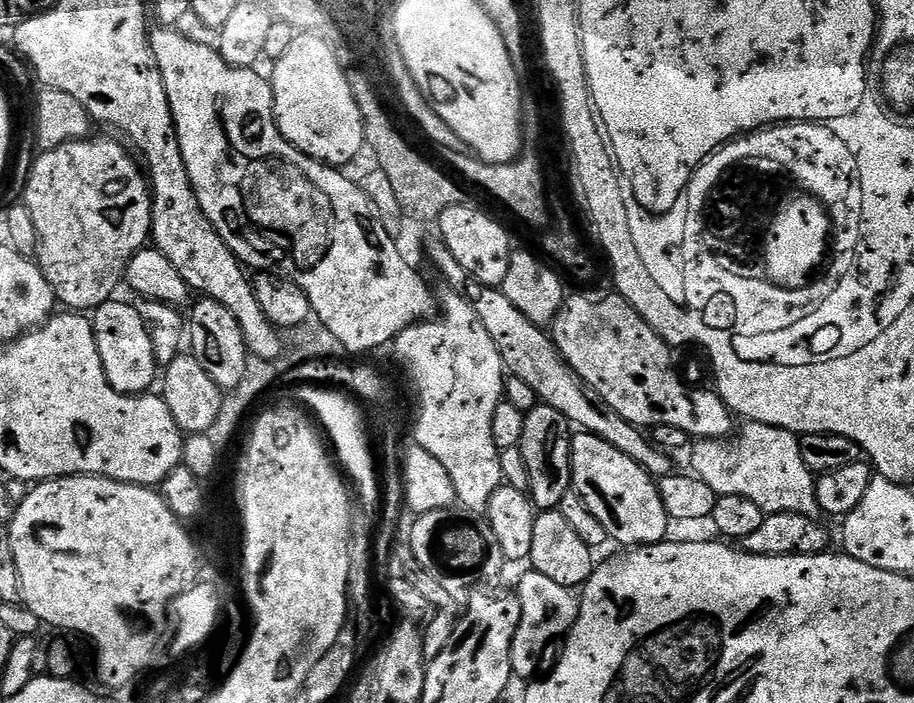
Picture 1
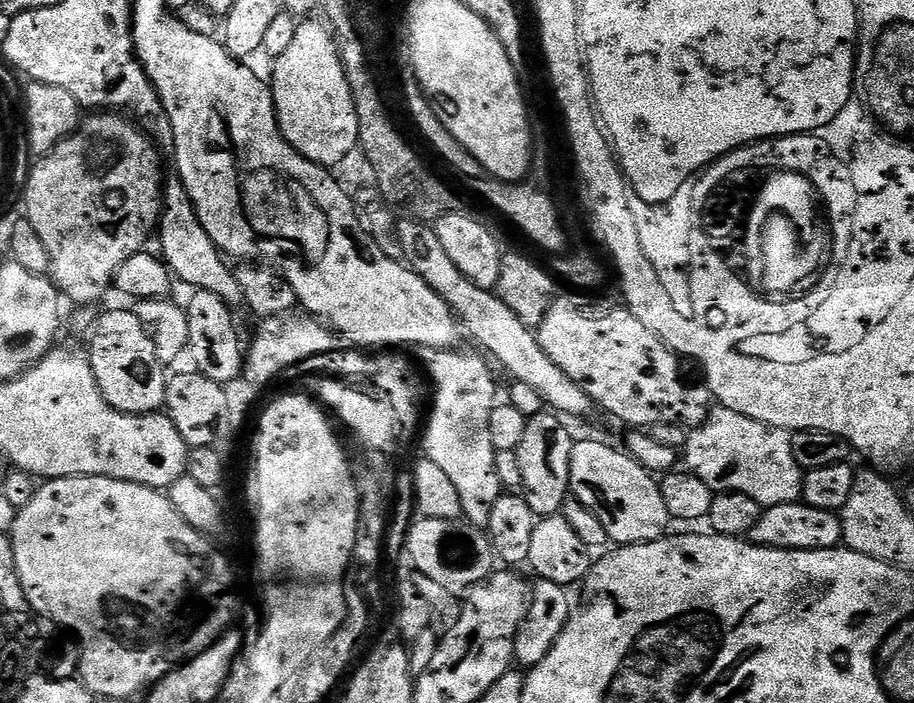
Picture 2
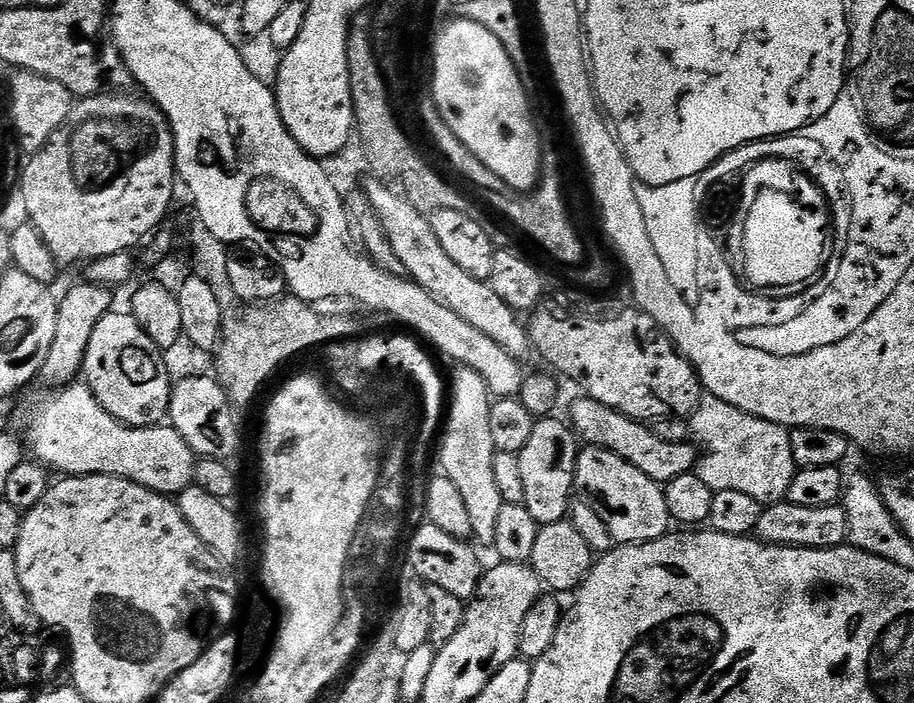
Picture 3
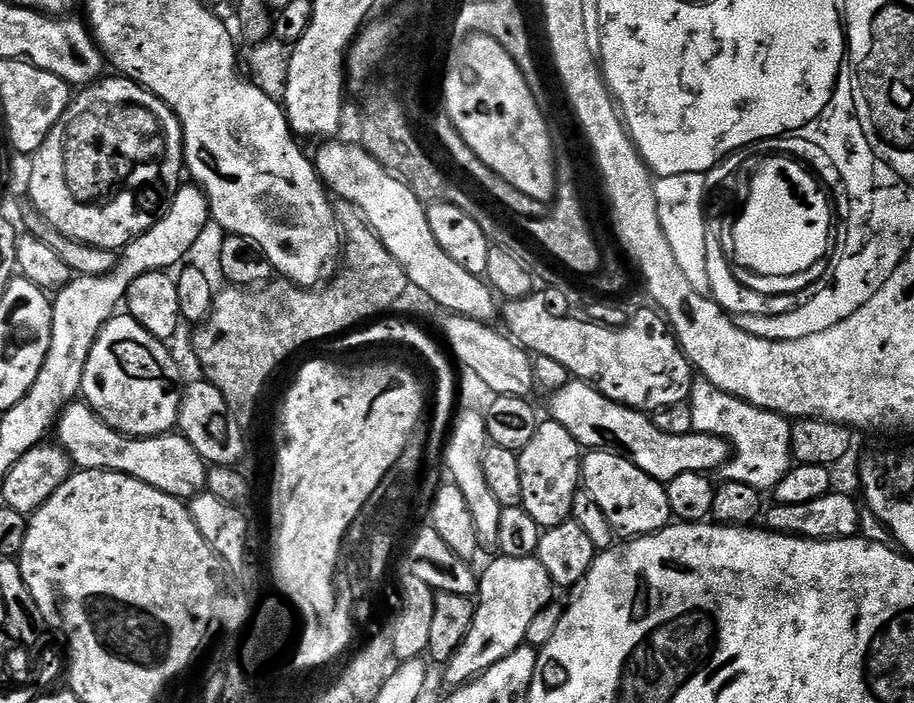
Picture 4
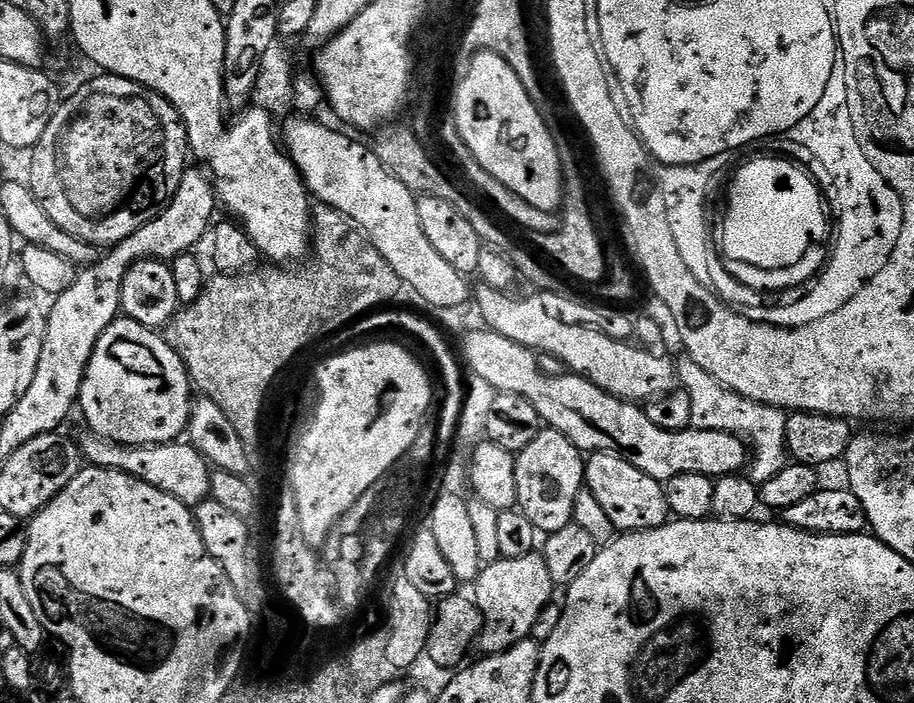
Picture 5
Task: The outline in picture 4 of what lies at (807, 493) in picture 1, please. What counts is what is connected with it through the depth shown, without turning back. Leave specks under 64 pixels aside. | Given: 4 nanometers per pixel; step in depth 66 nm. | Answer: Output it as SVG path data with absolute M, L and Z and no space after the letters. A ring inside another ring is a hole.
M703 378L693 379L692 394L686 404L688 412L692 415L692 432L717 436L728 443L731 455L724 467L719 469L718 476L721 476L721 481L742 482L742 486L754 486L754 490L768 494L793 468L790 442L792 424L789 417L747 404L745 400L739 400L737 396L716 388Z

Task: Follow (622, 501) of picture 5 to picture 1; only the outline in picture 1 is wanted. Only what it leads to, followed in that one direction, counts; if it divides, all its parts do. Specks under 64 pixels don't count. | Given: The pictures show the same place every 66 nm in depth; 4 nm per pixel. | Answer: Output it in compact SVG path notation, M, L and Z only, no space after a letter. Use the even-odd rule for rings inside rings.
M576 434L572 436L572 488L586 502L590 514L602 522L609 541L617 540L624 546L647 546L659 544L670 527L666 510L662 506L662 498L657 481L648 475L647 470L638 462L634 462L626 454L614 450L601 438L591 434Z

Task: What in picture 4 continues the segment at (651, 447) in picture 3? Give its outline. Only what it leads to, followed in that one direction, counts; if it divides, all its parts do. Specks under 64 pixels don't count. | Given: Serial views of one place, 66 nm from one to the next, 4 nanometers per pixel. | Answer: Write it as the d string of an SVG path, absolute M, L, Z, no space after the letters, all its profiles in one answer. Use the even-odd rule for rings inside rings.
M573 379L557 387L551 393L548 408L551 419L557 420L584 450L611 450L625 456L638 470L650 478L667 482L678 478L678 474L715 473L724 467L730 455L728 443L717 436L707 436L701 432L692 432L686 436L662 434L654 426L651 415L628 408L624 404L615 404L591 384Z

